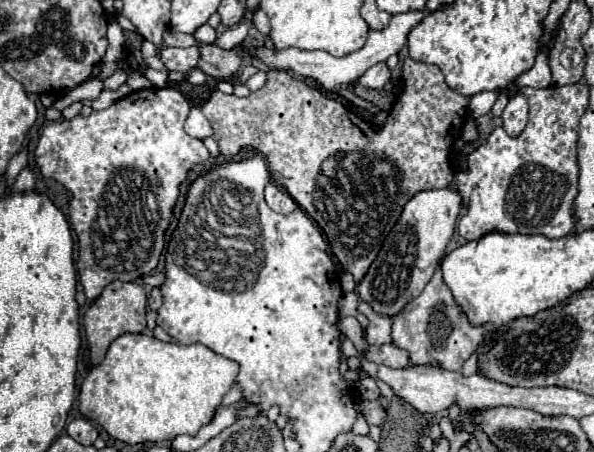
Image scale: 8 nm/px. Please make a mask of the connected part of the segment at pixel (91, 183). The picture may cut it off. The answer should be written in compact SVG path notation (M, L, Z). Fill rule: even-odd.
M154 87L132 91L108 109L92 111L88 117L76 115L74 119L54 121L44 127L34 153L36 165L40 165L46 177L54 177L72 193L70 223L78 235L80 253L76 267L84 295L90 301L94 301L114 279L136 281L156 269L164 249L164 233L174 219L172 213L180 197L180 185L196 165L210 159L206 145L184 131L188 113L190 105L180 91L172 87Z

